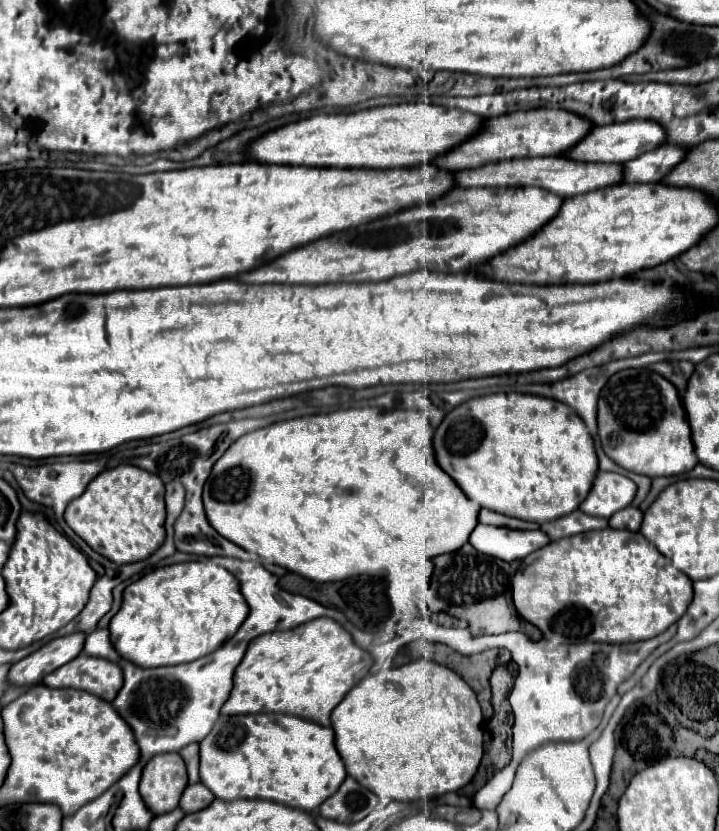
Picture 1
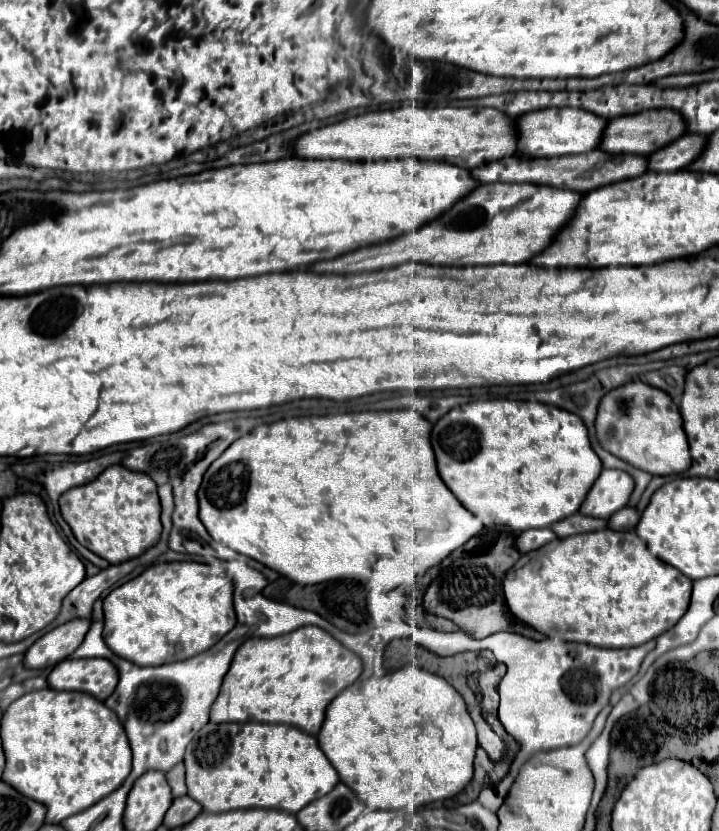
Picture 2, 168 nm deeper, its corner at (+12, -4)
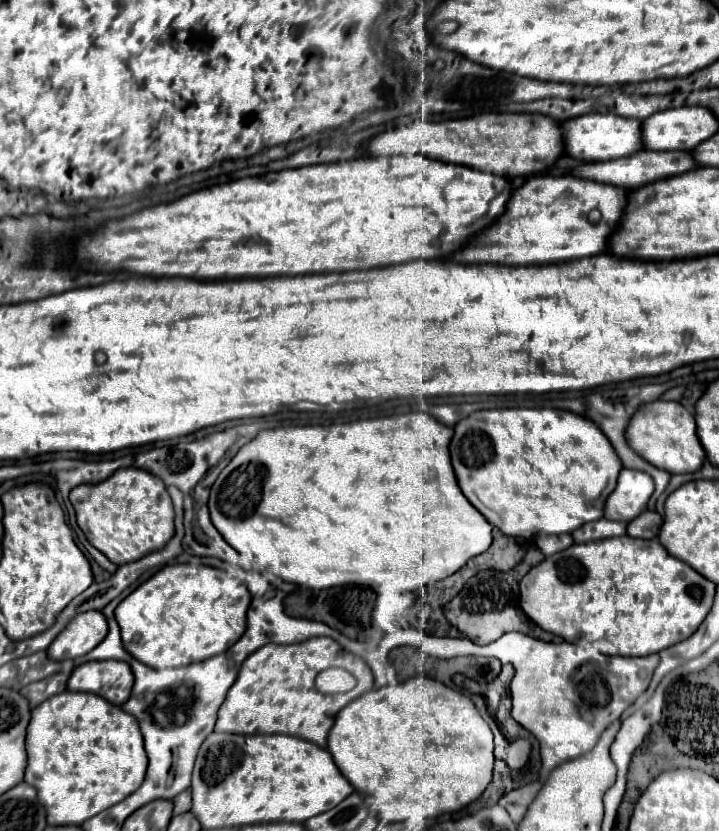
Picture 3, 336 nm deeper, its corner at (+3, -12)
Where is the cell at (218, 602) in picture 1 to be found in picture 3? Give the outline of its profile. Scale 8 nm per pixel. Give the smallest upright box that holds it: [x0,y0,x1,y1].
[116,564,250,668]

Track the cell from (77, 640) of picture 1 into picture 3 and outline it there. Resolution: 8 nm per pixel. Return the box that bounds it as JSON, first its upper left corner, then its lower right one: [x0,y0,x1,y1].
[48,610,108,660]

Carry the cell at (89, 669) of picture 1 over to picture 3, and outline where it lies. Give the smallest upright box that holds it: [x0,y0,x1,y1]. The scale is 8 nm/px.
[68,660,132,706]

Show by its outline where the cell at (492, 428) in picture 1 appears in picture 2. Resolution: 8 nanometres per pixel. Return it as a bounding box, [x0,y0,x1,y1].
[431,400,601,532]

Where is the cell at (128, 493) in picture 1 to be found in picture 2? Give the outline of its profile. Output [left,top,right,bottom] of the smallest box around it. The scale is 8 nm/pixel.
[59,464,161,564]

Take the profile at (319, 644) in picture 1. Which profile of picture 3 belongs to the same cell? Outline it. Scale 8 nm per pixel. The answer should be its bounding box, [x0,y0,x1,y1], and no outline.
[216,638,374,746]

